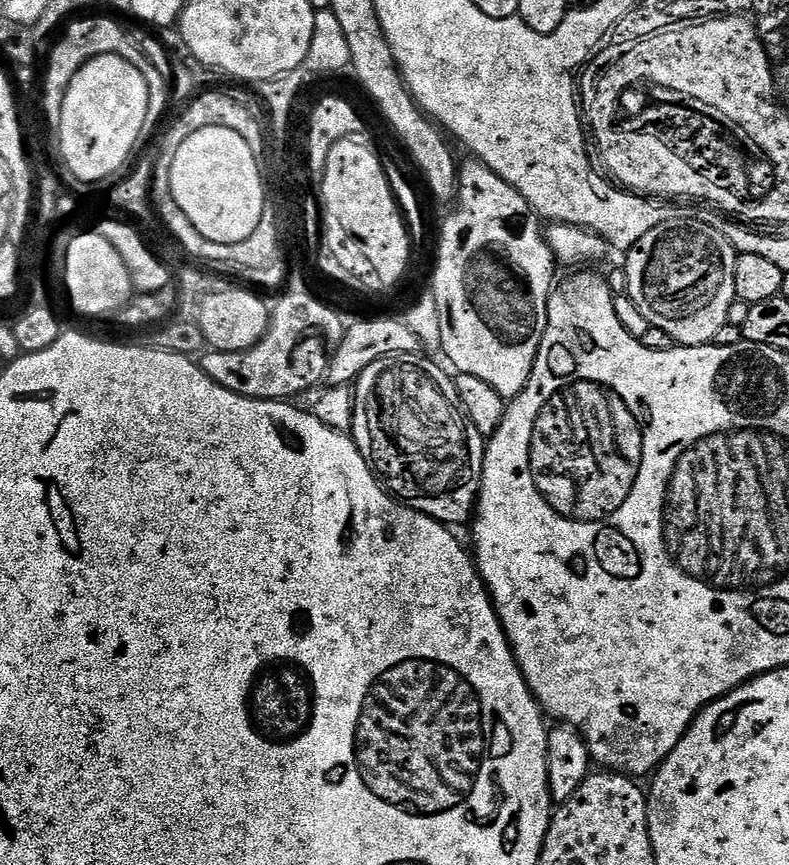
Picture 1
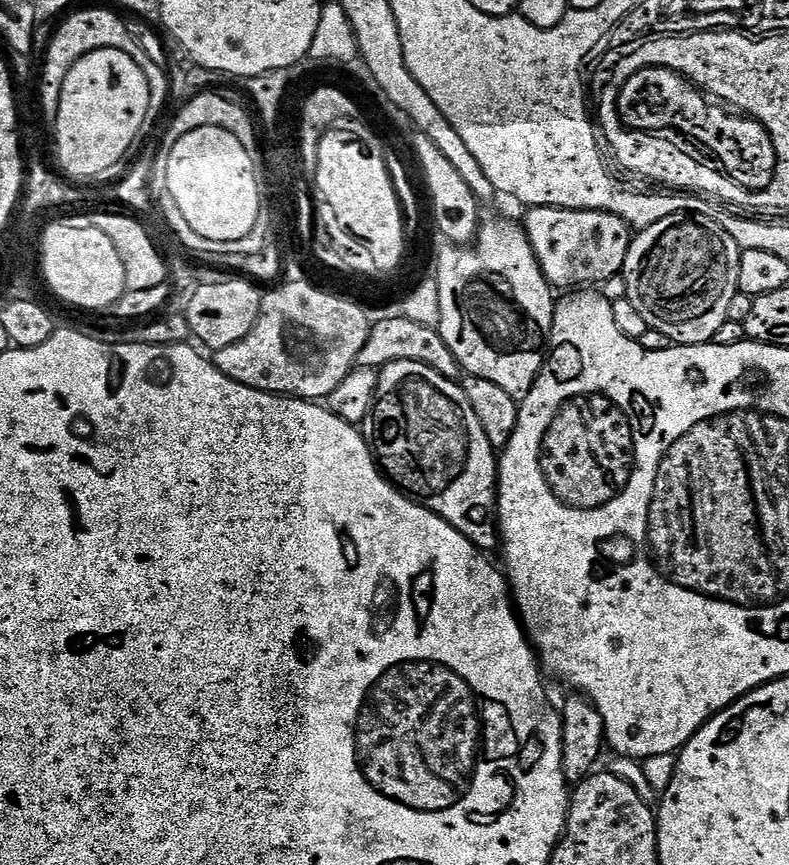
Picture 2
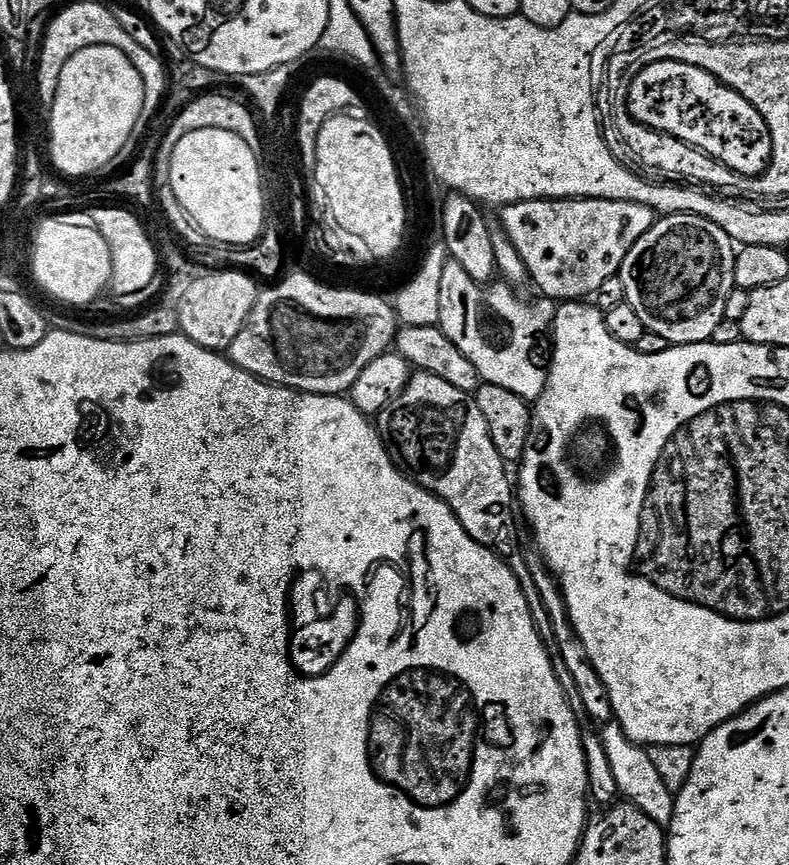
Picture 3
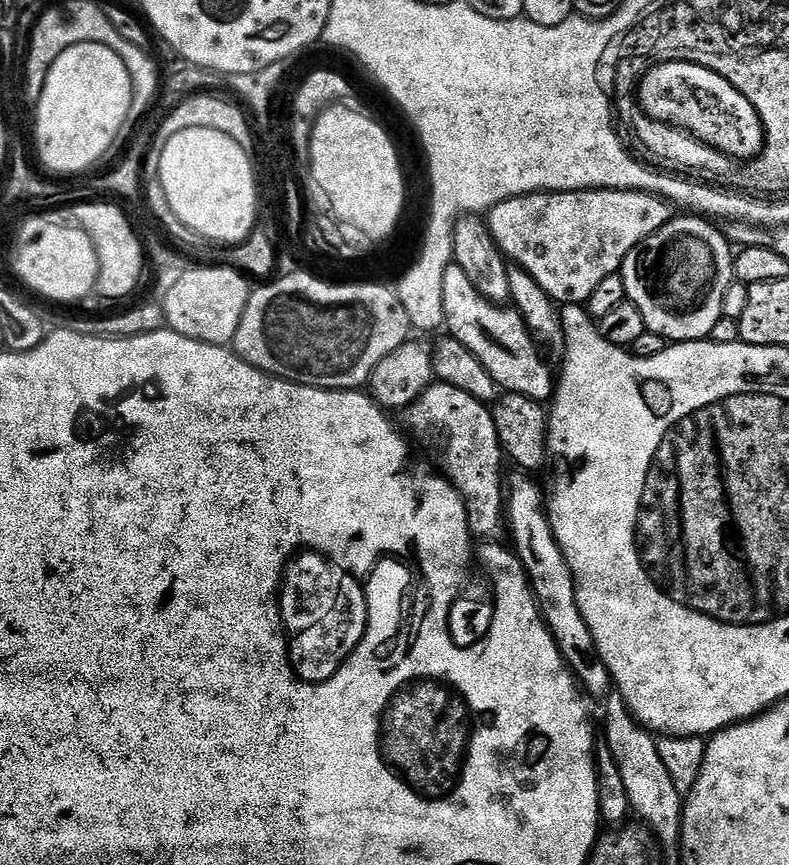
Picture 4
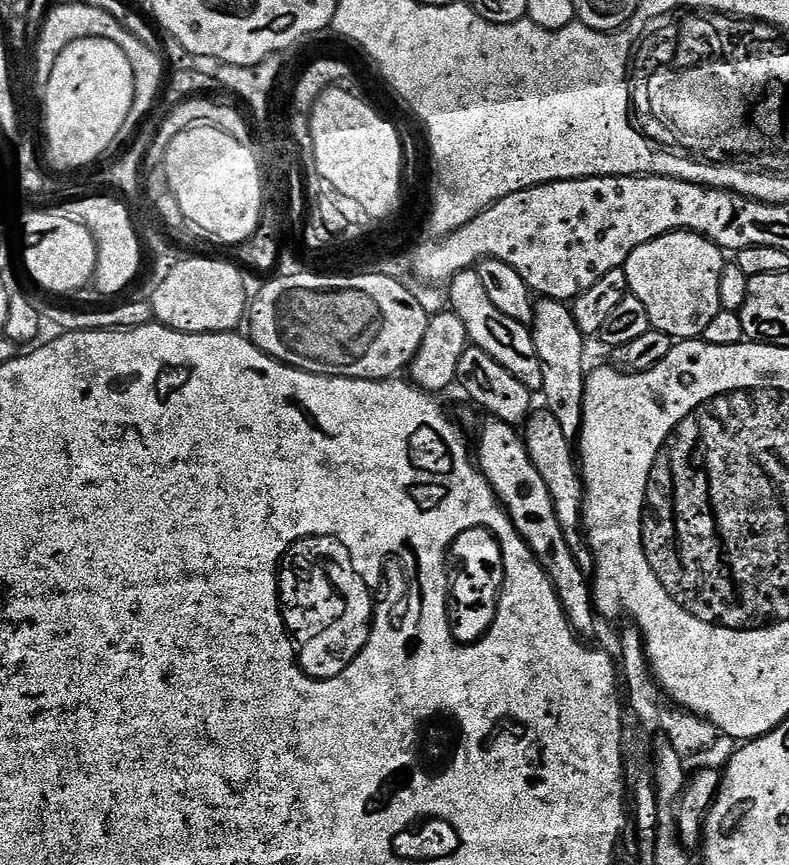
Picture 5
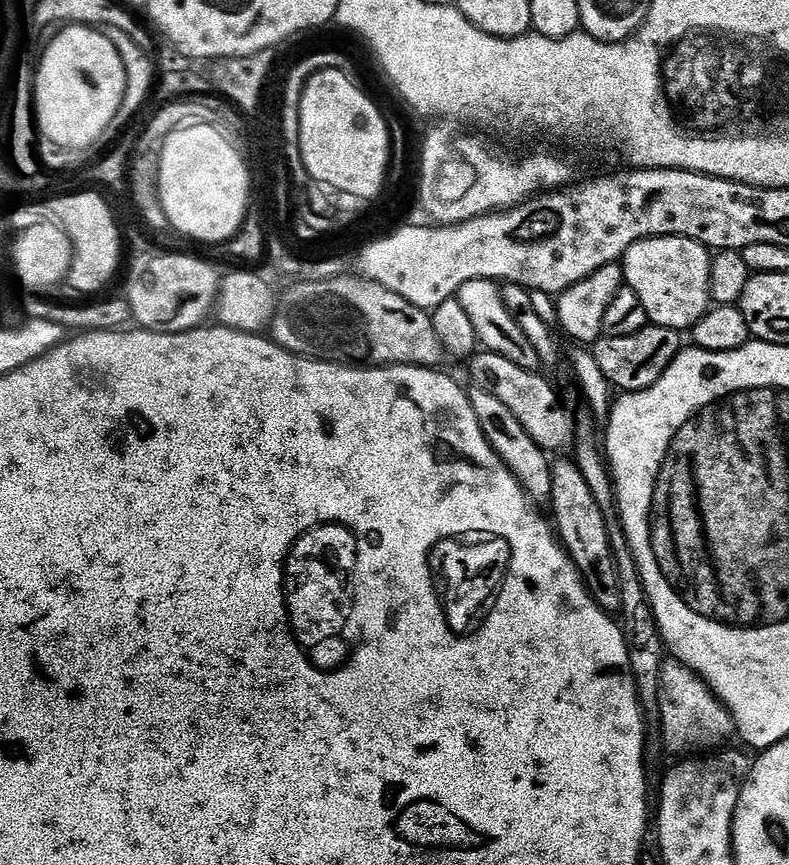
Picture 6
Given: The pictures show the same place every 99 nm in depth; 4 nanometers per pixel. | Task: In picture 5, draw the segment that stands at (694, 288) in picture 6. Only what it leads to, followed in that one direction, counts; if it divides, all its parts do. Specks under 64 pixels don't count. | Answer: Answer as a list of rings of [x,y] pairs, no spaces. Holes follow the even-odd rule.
[[[671,232],[646,242],[646,246],[638,246],[638,250],[628,255],[623,269],[629,293],[646,306],[653,329],[679,342],[703,337],[714,314],[722,311],[718,282],[725,263],[725,253],[704,236],[693,232]]]

